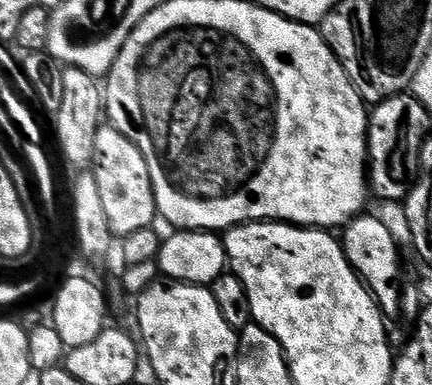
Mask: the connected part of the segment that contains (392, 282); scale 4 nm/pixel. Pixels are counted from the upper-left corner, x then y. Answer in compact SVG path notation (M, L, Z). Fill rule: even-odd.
M360 215L353 217L341 233L341 244L353 271L359 276L373 299L379 305L384 318L399 317L403 298L403 257L395 242L395 233L379 217Z

